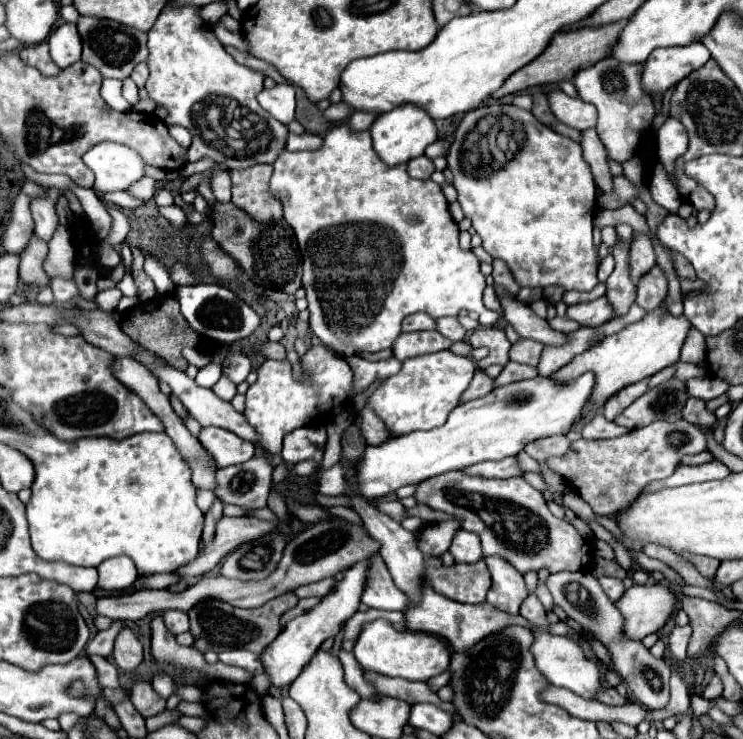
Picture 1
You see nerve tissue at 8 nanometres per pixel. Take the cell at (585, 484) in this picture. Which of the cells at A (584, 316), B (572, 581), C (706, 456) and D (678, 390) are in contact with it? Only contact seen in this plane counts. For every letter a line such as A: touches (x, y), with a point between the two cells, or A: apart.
A: apart
B: apart
C: touches (693, 454)
D: touches (648, 424)

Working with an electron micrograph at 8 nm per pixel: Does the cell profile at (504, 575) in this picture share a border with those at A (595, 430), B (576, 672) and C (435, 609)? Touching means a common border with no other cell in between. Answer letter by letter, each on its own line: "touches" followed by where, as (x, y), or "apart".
A: apart
B: touches (521, 604)
C: touches (501, 610)

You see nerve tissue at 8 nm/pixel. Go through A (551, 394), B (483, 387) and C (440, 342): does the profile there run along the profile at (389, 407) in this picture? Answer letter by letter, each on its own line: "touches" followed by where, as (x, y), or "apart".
A: touches (425, 429)
B: touches (467, 387)
C: touches (425, 353)

